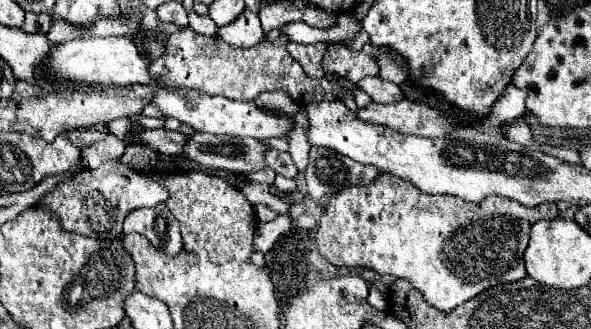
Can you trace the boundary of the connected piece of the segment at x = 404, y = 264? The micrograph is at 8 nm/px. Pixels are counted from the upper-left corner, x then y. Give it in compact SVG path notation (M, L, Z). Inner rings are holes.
M383 174L369 186L345 188L329 202L325 216L317 226L317 246L319 252L335 266L365 266L377 274L407 278L429 304L443 312L451 312L495 284L525 278L527 272L523 252L529 242L531 226L537 220L555 220L557 216L559 212L555 202L527 208L515 200L487 196L487 200L471 204L455 196L423 194L419 188L415 188L415 184L407 184L407 180L399 180L391 174Z

